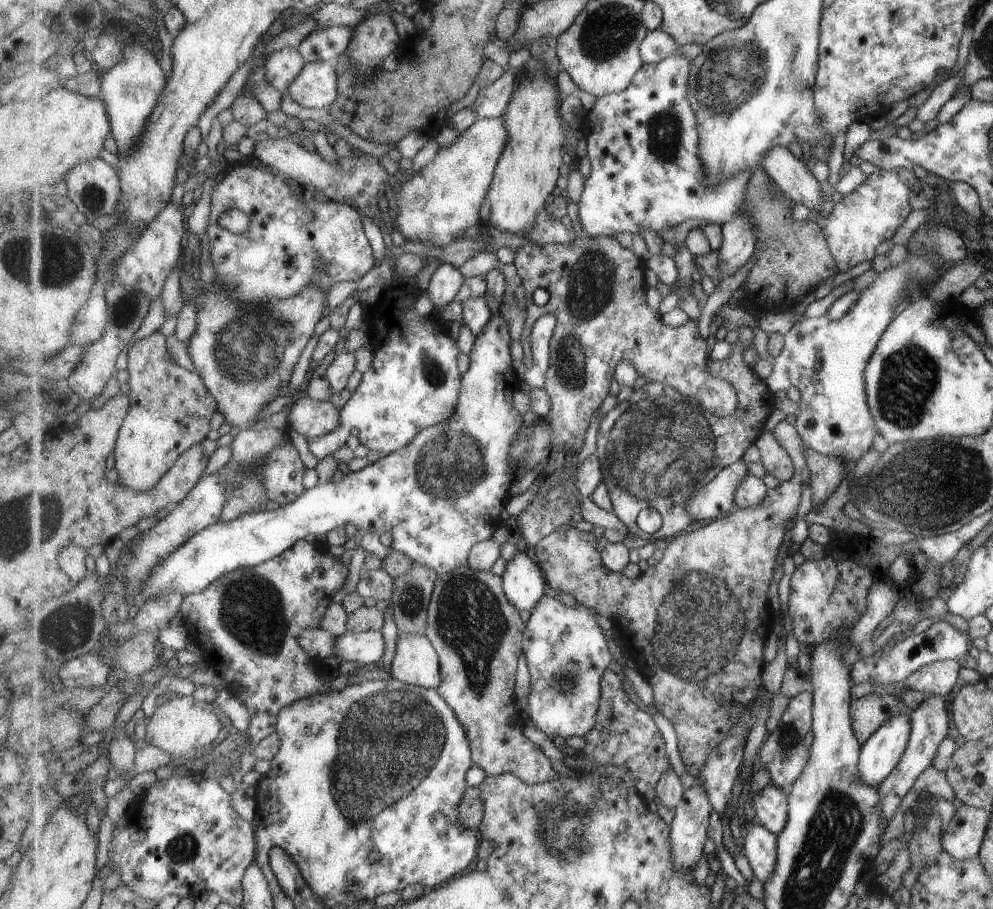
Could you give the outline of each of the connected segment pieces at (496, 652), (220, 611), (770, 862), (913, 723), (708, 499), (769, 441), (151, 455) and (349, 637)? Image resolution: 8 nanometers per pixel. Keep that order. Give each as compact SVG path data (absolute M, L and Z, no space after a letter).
M469 564L456 568L453 572L439 576L432 601L428 608L426 635L431 639L440 656L442 683L438 691L454 708L470 740L473 764L479 766L487 776L503 773L517 775L527 784L536 785L557 779L559 774L553 768L551 759L543 754L529 738L513 738L521 734L517 724L524 726L515 708L515 682L517 664L524 654L524 632L526 623L519 609L511 604L504 589L503 576L495 576L489 571L478 571Z
M301 539L281 555L254 567L238 567L220 576L205 590L184 598L180 610L190 642L201 648L201 658L206 666L213 668L226 683L226 688L241 698L249 709L251 724L242 734L246 742L243 752L253 752L261 740L276 730L279 713L285 707L305 696L329 691L329 686L325 686L327 682L319 678L313 666L309 666L309 660L313 658L299 646L297 638L305 628L320 627L335 594L347 580L349 565L345 566L321 545Z
M761 822L751 823L743 845L753 876L763 884L770 881L778 868L778 835Z
M927 695L924 701L910 713L910 736L909 742L903 751L902 758L897 766L881 783L878 784L879 806L881 816L887 822L892 818L901 798L911 788L917 775L931 765L939 742L945 738L949 728L947 712L942 697Z
M743 460L726 466L686 502L688 511L697 520L719 519L730 514L738 508L735 493L747 475L750 475L749 470Z
M763 431L755 445L761 454L760 462L768 473L779 481L788 481L795 476L796 468L790 452L777 440L773 431Z
M159 330L135 341L128 351L130 409L118 434L114 450L115 468L122 484L134 491L151 490L189 448L205 440L211 430L211 418L217 412L218 400L207 388L203 377L195 370L180 367L170 356L168 338Z
M347 631L347 634L337 637L332 655L340 661L351 660L361 666L369 663L380 665L385 646L387 644L380 631Z

